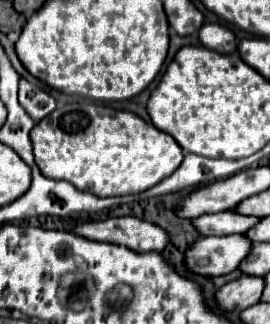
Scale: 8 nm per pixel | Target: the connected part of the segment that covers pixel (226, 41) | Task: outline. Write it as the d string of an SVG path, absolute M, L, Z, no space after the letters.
M205 23L199 31L199 39L205 47L209 47L211 51L217 51L217 53L235 53L237 51L235 35L219 23Z

